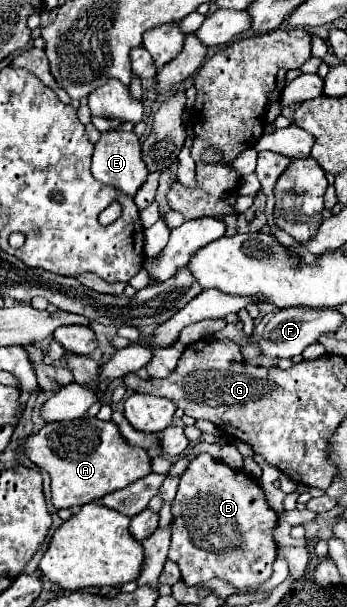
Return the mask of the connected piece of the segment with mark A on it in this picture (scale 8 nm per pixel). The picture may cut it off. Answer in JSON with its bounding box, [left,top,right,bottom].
[24,418,152,508]

